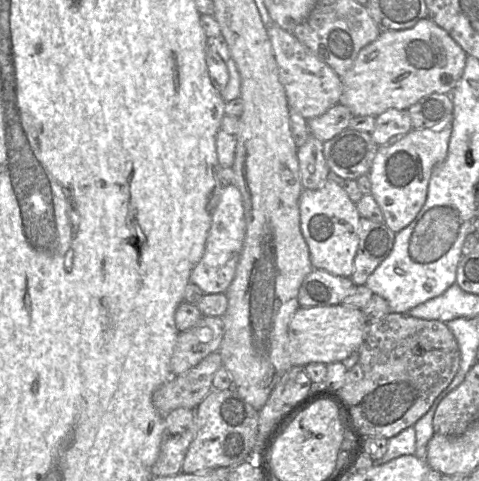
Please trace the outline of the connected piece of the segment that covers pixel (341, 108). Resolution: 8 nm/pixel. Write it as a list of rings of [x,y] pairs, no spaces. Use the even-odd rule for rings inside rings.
[[[337,103],[324,114],[308,119],[307,126],[310,134],[324,143],[347,129],[352,117],[346,106]]]

